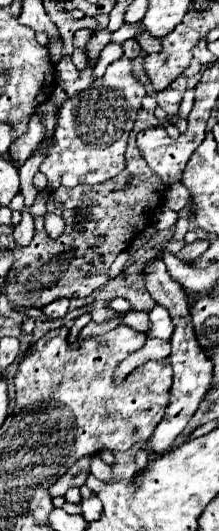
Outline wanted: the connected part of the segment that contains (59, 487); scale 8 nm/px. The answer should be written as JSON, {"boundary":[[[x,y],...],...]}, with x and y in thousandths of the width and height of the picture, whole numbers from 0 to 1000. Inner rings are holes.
{"boundary":[[[379,859],[352,874],[333,874],[315,885],[306,885],[306,893],[297,896],[279,896],[269,904],[260,904],[260,911],[242,911],[233,919],[224,919],[224,927],[233,927],[233,934],[288,934],[315,919],[370,919],[379,911],[388,911],[388,904],[397,904],[397,896],[406,896],[406,889],[416,889],[416,863],[425,859]]]}

